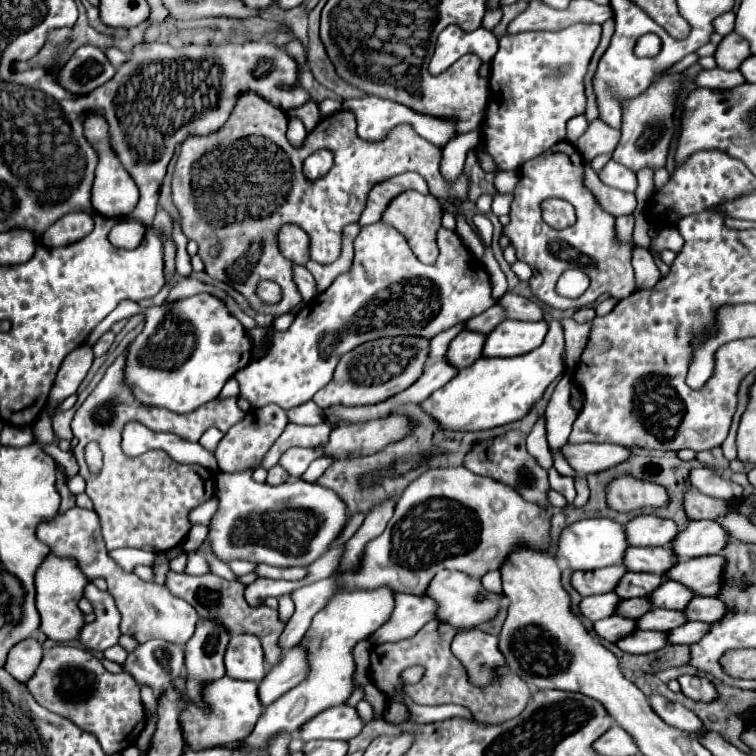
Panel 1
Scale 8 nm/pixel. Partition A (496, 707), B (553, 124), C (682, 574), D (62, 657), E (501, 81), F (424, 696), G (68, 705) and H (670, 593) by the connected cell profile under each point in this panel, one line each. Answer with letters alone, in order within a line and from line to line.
A F
B E
C
D G
H

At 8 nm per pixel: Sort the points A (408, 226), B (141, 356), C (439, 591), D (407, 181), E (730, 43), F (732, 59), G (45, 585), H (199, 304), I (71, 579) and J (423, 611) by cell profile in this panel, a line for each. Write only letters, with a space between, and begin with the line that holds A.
A
B H
C
D
E F
G I
J

